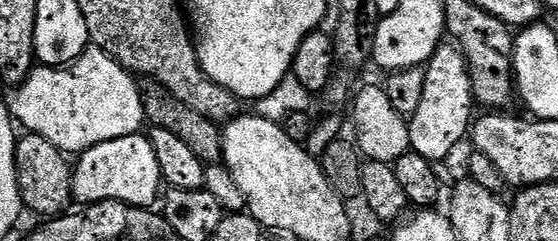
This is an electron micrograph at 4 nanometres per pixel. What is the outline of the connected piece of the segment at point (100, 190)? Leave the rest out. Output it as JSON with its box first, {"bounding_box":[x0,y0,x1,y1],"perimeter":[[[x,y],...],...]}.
{"bounding_box":[71,135,164,208],"perimeter":[[[149,135],[125,136],[112,142],[100,142],[77,157],[72,171],[71,197],[79,205],[95,204],[101,200],[118,200],[132,208],[146,208],[159,199],[164,188],[160,174],[160,162],[156,162],[156,150],[152,150]]]}

